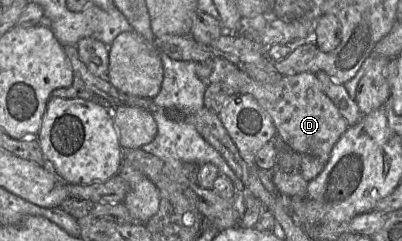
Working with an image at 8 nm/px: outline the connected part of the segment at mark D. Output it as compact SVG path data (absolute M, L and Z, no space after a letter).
M214 57L197 62L196 74L205 85L224 83L235 90L235 95L251 95L269 114L277 135L289 148L301 155L311 155L324 164L328 161L334 145L349 127L333 102L324 94L314 73L302 72L281 76L274 83L260 83L250 78L235 64Z

